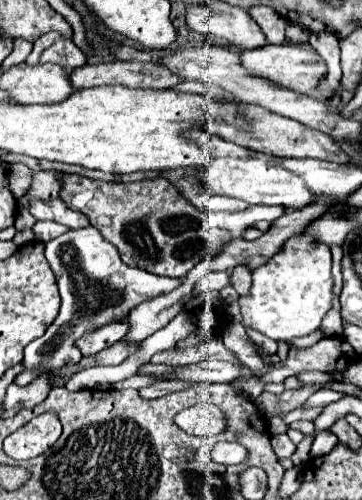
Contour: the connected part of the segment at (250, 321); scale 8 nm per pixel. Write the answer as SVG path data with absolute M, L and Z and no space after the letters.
M295 240L285 242L283 248L261 268L253 270L253 286L247 296L239 298L243 326L253 328L273 340L293 340L299 336L307 336L315 332L323 320L323 316L331 308L333 298L333 278L331 278L331 252L327 244L319 244L317 240L305 240L303 246L299 246Z

